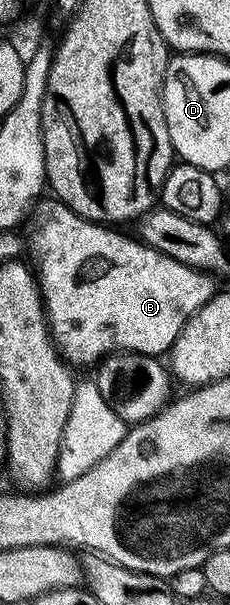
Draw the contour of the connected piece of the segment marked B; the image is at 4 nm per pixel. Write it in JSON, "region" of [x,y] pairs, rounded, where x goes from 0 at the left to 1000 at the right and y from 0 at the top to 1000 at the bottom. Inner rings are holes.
{"region":[[[243,326],[204,327],[165,332],[122,355],[117,420],[143,425],[161,471],[178,476],[196,522],[213,527],[213,550],[270,592],[317,608],[404,608],[461,585],[713,587],[752,572],[813,527],[926,491],[930,461],[887,446],[743,430],[743,423],[635,407],[591,392],[522,387],[509,382],[522,379],[343,359]]]}

